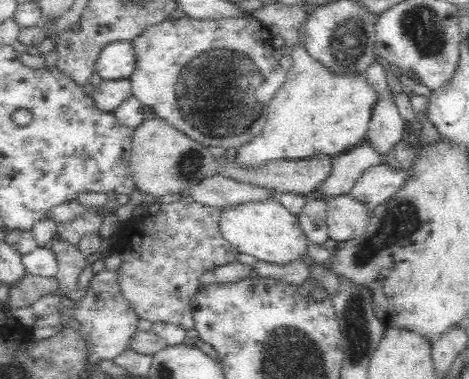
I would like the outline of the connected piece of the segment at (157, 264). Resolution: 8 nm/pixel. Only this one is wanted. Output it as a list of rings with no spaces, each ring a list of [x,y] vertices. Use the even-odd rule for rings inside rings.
[[[184,194],[184,198],[171,204],[155,205],[146,212],[138,210],[116,226],[107,224],[104,215],[84,210],[57,228],[69,240],[77,242],[82,236],[99,235],[104,224],[113,234],[107,251],[120,254],[120,265],[115,270],[116,286],[138,318],[152,323],[172,322],[188,330],[193,328],[190,298],[200,286],[200,275],[210,268],[236,261],[239,253],[222,236],[219,216],[220,209],[197,204]]]

